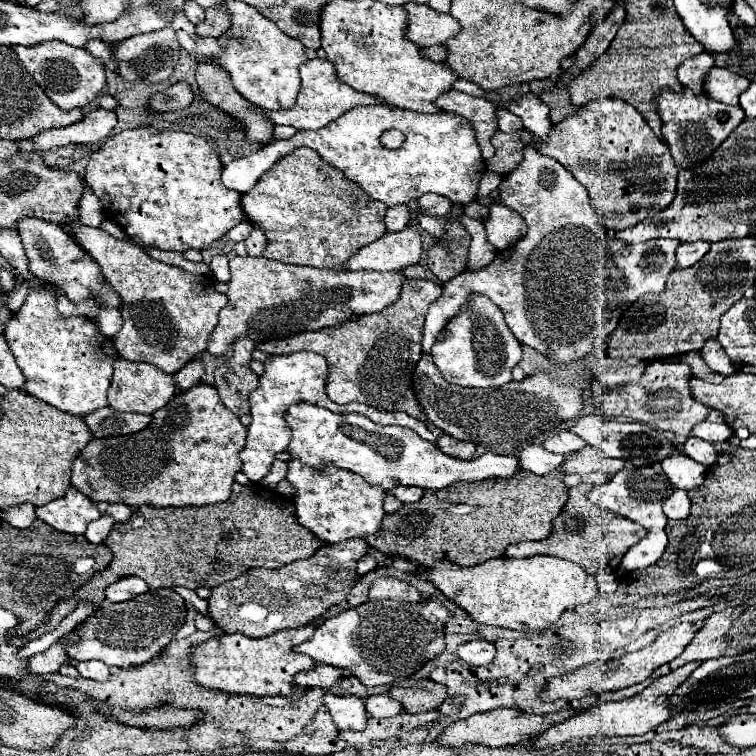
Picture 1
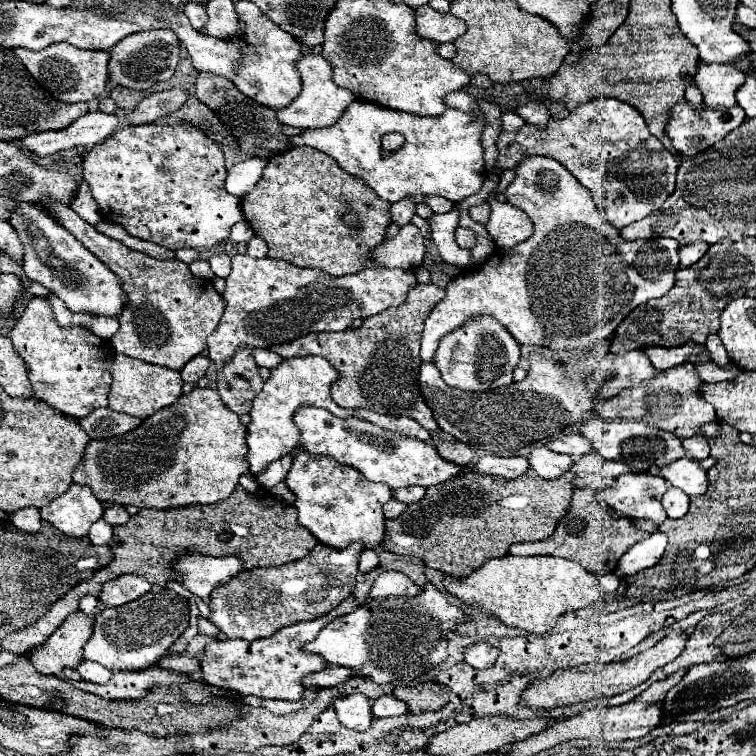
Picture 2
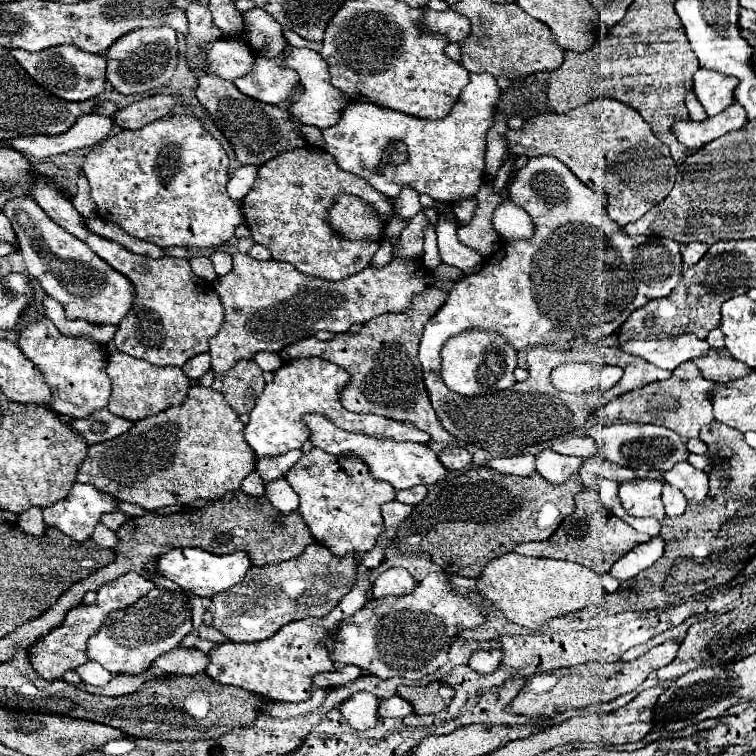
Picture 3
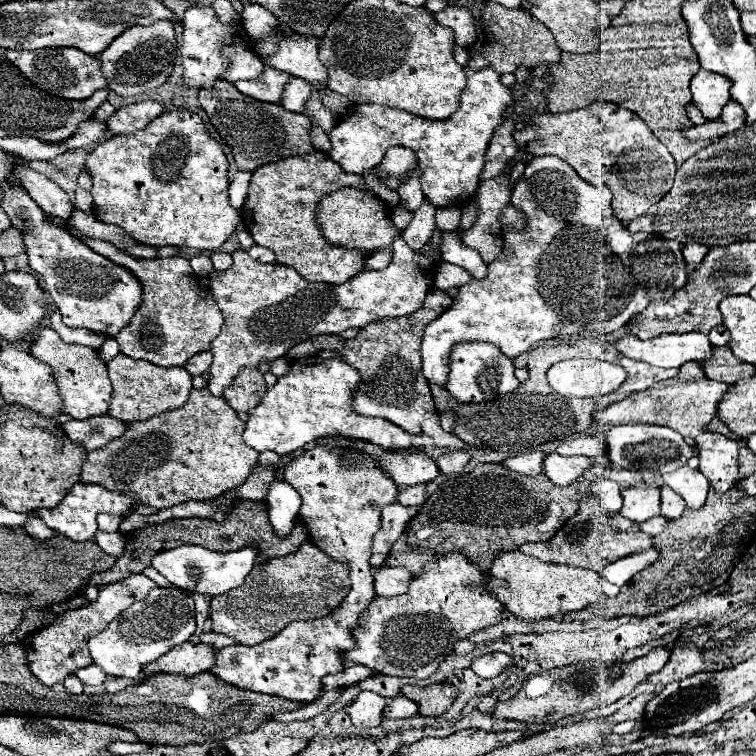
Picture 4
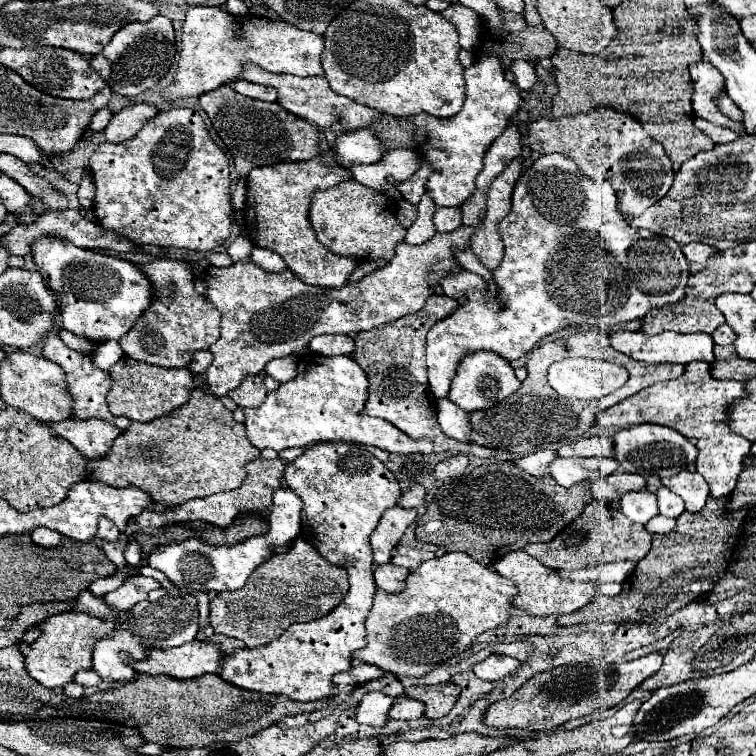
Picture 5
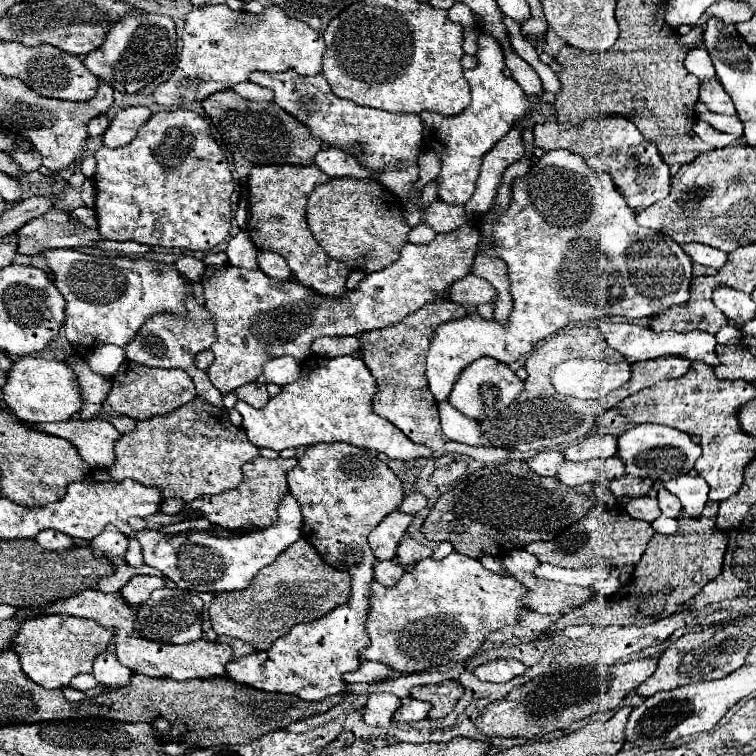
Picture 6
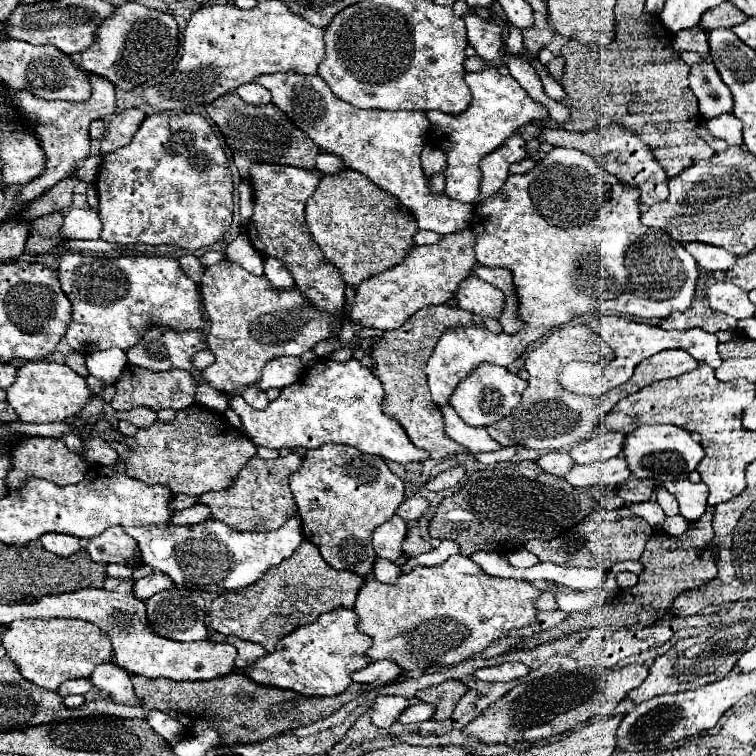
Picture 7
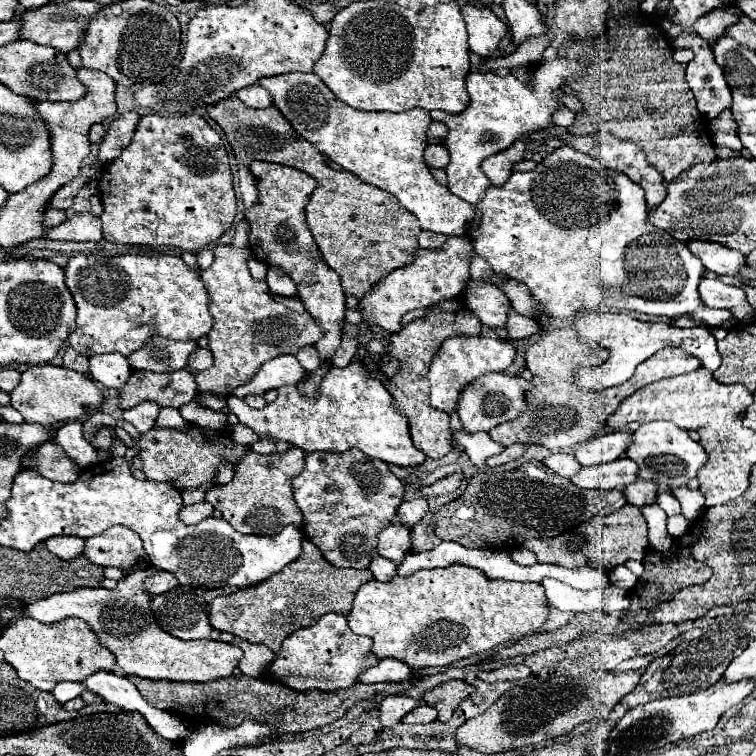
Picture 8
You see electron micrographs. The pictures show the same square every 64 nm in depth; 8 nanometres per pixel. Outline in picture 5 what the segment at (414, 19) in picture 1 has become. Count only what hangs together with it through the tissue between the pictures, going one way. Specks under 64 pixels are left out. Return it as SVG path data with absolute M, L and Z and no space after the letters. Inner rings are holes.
M452 4L450 8L446 8L442 12L442 16L456 26L456 30L460 34L460 46L468 52L476 52L472 48L478 46L478 38L480 38L478 14L462 4Z

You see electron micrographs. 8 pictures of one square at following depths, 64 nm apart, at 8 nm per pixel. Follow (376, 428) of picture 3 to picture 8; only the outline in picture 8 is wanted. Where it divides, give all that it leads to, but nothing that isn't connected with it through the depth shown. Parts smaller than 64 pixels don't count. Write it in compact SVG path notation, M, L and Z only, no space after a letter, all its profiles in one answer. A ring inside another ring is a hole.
M350 362L346 368L330 368L320 386L318 398L304 398L296 386L278 388L278 396L262 410L248 408L242 398L228 398L228 412L234 412L238 420L250 426L260 438L284 440L304 452L346 452L360 448L372 458L380 458L386 464L416 466L426 460L424 452L416 450L410 438L408 418L394 406L390 392L376 378L368 378L358 362Z

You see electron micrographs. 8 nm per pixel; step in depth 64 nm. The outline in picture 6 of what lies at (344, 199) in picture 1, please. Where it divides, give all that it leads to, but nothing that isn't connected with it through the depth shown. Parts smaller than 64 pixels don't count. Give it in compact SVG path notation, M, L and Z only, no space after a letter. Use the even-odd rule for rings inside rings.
M254 166L248 178L248 236L258 250L270 250L282 254L294 274L294 280L310 290L340 298L346 292L348 268L326 256L326 252L314 240L306 224L306 200L318 182L328 182L328 176L316 166Z

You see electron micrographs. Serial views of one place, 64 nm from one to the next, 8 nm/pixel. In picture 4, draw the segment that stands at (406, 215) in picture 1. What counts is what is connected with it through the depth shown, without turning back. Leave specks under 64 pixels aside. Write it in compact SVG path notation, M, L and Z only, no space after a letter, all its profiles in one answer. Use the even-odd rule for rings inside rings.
M408 178L404 180L400 186L398 186L398 194L400 194L400 204L408 210L416 210L422 200L424 200L424 194L422 194L422 188L420 188L420 180L418 178Z

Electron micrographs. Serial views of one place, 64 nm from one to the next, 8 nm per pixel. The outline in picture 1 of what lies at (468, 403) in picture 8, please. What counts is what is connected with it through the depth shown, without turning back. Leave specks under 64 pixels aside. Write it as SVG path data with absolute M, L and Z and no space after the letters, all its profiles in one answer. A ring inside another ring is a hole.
M472 296L460 316L438 336L430 356L450 384L464 388L498 388L512 380L512 368L522 358L522 346L506 328L500 310L482 296Z

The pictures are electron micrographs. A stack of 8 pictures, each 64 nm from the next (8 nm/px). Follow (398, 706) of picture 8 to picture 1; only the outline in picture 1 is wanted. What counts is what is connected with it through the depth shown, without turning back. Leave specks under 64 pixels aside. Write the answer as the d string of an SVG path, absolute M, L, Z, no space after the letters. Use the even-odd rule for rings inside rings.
M328 692L324 704L330 710L330 714L340 730L364 730L366 728L368 712L366 712L366 704L362 698L336 696L336 694Z

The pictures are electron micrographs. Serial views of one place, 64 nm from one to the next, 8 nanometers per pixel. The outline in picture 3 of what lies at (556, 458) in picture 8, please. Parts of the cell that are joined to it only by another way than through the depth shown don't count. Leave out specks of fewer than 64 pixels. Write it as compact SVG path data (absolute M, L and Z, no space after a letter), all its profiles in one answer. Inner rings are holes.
M524 454L524 456L512 456L512 458L492 458L486 462L486 466L504 472L504 474L518 474L518 476L532 476L536 474L536 456Z

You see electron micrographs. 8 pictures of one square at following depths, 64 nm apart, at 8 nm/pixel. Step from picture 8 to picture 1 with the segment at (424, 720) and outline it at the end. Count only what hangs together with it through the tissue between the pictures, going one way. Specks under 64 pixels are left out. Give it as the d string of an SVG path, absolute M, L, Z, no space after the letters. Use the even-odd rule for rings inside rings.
M378 694L378 696L370 696L366 698L366 712L374 718L386 718L386 716L396 716L400 714L404 708L388 694Z

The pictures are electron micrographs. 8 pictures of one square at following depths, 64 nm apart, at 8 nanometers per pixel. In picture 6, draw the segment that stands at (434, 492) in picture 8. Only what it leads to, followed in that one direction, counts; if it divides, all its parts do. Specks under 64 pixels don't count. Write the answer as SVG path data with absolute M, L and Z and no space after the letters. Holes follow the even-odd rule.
M456 460L456 462L452 462L452 464L444 466L444 468L438 468L438 470L432 474L430 484L434 484L434 486L454 484L454 482L458 482L458 478L460 478L462 474L466 474L466 462Z

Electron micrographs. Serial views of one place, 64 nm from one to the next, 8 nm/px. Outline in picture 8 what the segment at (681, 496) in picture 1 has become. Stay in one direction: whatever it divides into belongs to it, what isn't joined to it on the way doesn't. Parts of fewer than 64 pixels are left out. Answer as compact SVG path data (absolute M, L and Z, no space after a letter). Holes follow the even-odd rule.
M660 490L656 502L658 502L658 506L660 506L668 516L680 514L680 502L676 500L676 496L674 496L670 490Z

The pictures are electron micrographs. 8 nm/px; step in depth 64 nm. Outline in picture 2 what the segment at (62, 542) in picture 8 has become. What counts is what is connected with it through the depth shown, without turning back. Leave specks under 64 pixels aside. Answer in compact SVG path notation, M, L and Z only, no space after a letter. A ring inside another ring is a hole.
M22 508L14 514L10 514L12 524L22 530L22 532L40 532L42 526L42 518L40 518L40 510L38 508Z

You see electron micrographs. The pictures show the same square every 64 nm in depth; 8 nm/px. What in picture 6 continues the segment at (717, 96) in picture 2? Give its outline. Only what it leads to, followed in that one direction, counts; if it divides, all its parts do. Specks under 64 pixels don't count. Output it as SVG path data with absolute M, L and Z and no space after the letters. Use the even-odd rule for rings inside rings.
M704 48L690 50L686 54L684 62L686 62L686 70L692 72L692 74L696 74L698 78L712 78L712 76L716 76L714 66L710 62L710 56L708 56L708 52ZM696 104L696 114L700 120L708 122L714 130L718 132L724 132L724 134L732 134L736 138L742 138L742 124L740 124L740 118L736 116L720 116L720 114L710 114L706 110L704 104Z

